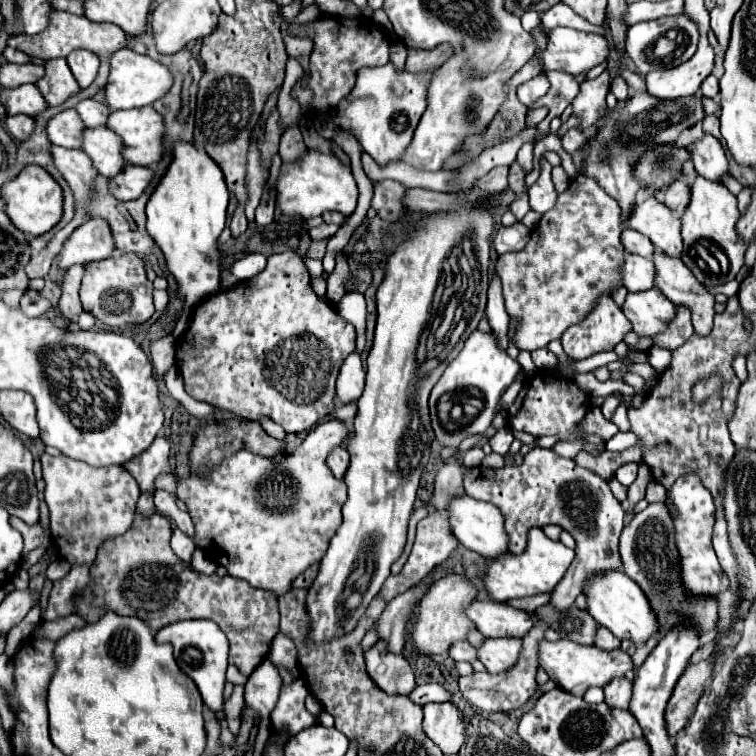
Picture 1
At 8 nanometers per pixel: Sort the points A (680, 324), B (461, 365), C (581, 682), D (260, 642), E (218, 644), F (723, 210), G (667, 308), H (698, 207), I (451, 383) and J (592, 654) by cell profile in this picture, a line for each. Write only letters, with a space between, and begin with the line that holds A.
A
B I
C J
D
E
F H
G

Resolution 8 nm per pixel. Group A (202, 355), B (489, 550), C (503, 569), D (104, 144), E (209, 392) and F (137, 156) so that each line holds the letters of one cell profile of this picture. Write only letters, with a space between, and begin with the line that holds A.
A E
B
C
D
F

